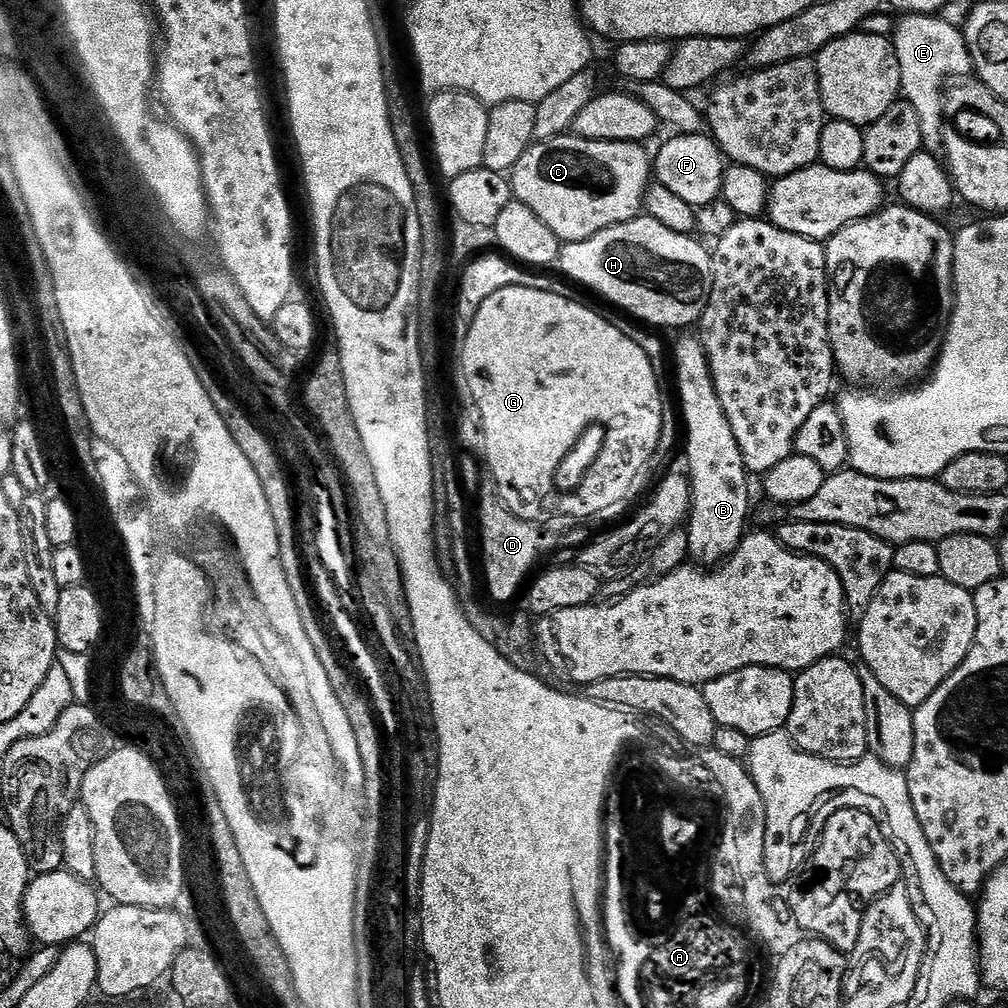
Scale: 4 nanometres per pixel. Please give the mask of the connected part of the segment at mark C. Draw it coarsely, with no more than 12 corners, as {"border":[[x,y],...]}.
{"border":[[575,134],[533,144],[512,194],[582,242],[641,215],[643,143]]}

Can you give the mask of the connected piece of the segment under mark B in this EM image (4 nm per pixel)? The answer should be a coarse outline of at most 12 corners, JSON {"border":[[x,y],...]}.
{"border":[[695,335],[674,348],[688,436],[688,555],[749,531],[750,473]]}

